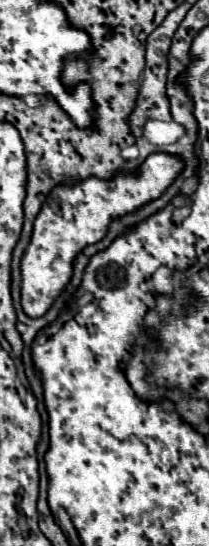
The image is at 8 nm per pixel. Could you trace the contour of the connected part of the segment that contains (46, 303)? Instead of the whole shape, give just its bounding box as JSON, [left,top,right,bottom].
[21,152,185,318]

